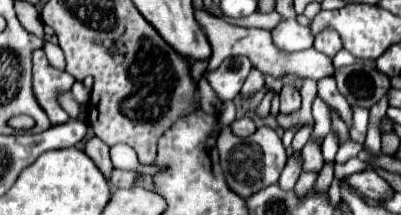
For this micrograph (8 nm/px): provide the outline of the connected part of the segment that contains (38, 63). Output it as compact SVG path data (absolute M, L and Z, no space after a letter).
M36 49L32 53L34 97L38 99L38 105L42 105L42 109L46 111L52 125L66 123L70 119L68 113L56 101L56 97L66 91L66 81L74 81L74 77L66 71L60 71L60 69L52 67L42 49Z

